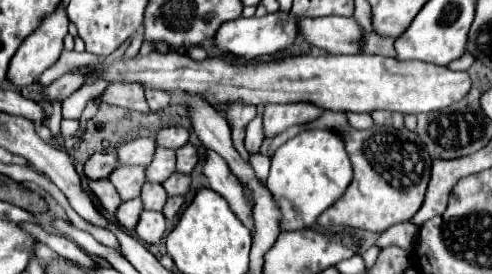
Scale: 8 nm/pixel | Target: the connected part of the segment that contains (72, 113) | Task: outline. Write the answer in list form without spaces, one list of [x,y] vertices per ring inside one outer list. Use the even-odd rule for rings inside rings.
[[[97,80],[97,82],[91,82],[91,90],[89,88],[79,88],[75,94],[71,94],[71,98],[67,98],[61,106],[61,114],[63,118],[79,118],[85,104],[89,100],[95,100],[99,98],[99,94],[105,90],[105,80]]]

